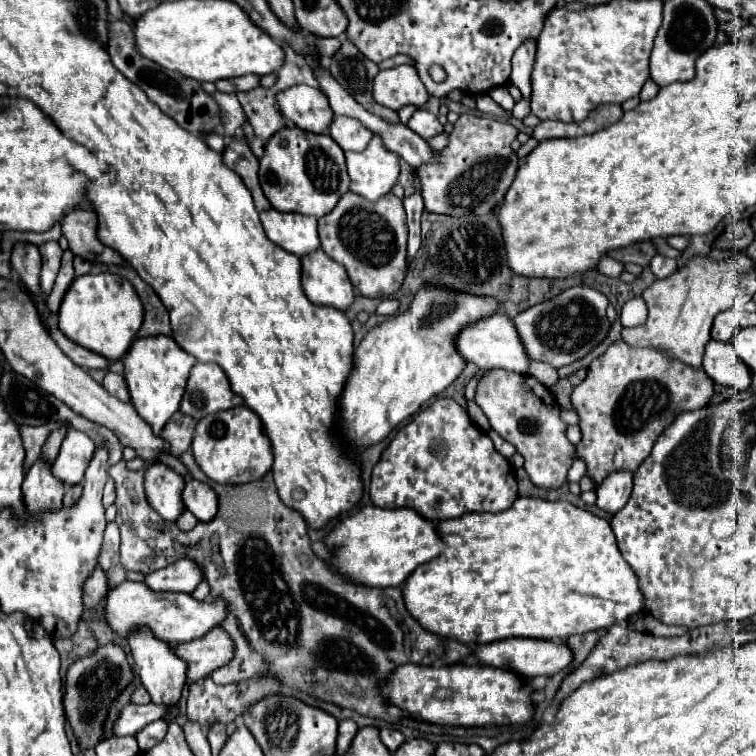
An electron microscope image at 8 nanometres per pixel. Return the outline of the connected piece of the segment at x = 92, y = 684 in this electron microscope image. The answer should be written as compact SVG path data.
M107 644L97 648L95 654L77 660L67 670L67 686L65 686L65 714L71 722L71 728L79 736L81 748L95 746L101 742L103 734L103 720L107 716L107 708L113 704L113 700L121 694L121 690L129 684L133 676L133 670L129 668L129 662L125 658L125 652L117 644Z

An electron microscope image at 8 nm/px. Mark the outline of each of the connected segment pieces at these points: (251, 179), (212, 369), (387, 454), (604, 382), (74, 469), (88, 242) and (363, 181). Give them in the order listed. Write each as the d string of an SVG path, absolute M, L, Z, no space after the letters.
M233 138L229 142L229 146L223 152L223 164L229 166L235 174L241 176L241 180L247 186L247 190L251 192L253 202L255 202L255 208L259 212L271 208L269 200L265 198L265 194L263 194L263 190L259 186L259 178L257 178L259 160L249 150L249 144L245 142L245 138Z
M197 362L191 368L187 390L181 400L181 412L201 420L207 414L239 404L243 404L243 398L231 390L225 372L217 364Z
M439 398L437 402L433 402L429 408L425 408L423 412L419 412L403 430L397 432L397 436L391 440L389 448L383 450L381 454L381 460L375 464L373 468L373 476L371 476L371 484L369 484L369 494L371 494L371 502L379 508L411 508L415 510L419 516L423 516L425 520L431 520L431 522L439 522L439 520L447 520L447 518L459 518L463 516L465 512L501 512L501 510L507 510L515 500L517 500L517 480L515 480L515 474L511 474L511 464L507 458L503 458L495 448L493 448L493 442L491 438L479 430L475 424L471 424L469 420L469 414L465 408L461 408L455 400L451 398Z
M623 340L613 342L587 370L587 378L573 388L571 404L579 416L581 442L575 446L575 458L587 464L587 476L599 486L605 476L615 470L635 472L639 464L651 454L659 434L675 420L677 414L703 408L711 402L713 380L705 376L703 368L689 368L681 360L673 360L661 348L633 348Z
M69 428L67 436L61 444L59 456L53 462L53 474L65 486L81 484L85 468L89 466L89 460L93 456L93 450L95 450L95 444L87 434Z
M75 208L67 212L61 220L61 232L69 242L69 250L75 256L81 256L89 262L103 264L123 264L123 258L113 250L101 244L95 236L97 214L93 210Z
M373 136L363 152L345 152L351 192L375 202L389 194L400 173L399 156L389 152L379 136Z

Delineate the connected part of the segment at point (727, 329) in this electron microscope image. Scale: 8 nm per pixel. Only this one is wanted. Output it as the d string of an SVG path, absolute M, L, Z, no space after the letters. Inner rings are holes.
M725 310L719 312L713 320L713 330L711 330L711 338L713 340L731 340L735 330L739 328L739 316L733 310Z

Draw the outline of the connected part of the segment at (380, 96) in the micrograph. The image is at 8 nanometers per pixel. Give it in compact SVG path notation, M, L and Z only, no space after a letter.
M409 64L391 70L379 70L373 80L373 98L385 108L399 110L401 106L423 106L429 98L417 70Z

